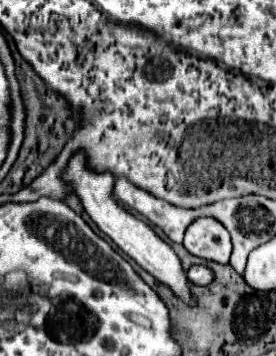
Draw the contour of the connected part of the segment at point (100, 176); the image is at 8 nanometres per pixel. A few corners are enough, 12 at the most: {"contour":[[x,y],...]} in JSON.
{"contour":[[74,155],[64,171],[86,213],[128,257],[186,303],[176,253],[122,209],[114,177]]}

